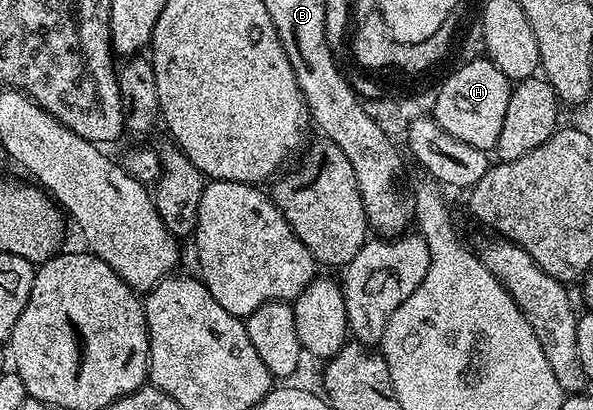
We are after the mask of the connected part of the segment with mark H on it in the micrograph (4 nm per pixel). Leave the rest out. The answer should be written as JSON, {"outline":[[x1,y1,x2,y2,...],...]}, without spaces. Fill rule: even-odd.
{"outline":[[486,58,460,63,458,67,444,84,438,85,433,119,439,123,441,130,469,146,494,149,497,134,501,134,501,126,505,122,505,110,509,107,512,81,501,74,501,70,497,70,492,60]]}

